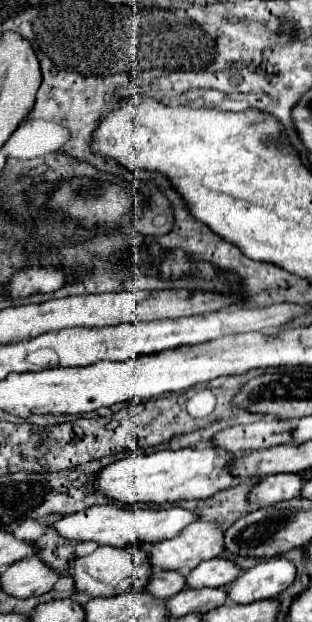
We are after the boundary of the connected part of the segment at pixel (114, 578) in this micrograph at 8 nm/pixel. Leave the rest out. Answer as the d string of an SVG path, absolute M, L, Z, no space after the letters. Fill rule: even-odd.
M100 546L92 554L70 562L70 576L74 578L74 586L78 588L78 592L96 598L96 596L116 596L124 592L142 590L148 584L152 570L150 566L146 566L146 552L138 552L136 548L128 546L122 550L112 546Z

